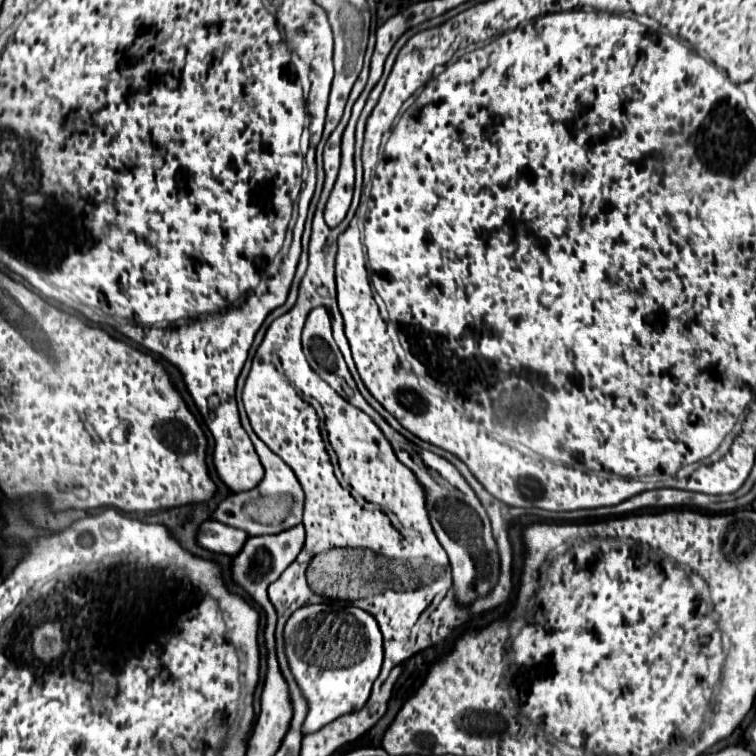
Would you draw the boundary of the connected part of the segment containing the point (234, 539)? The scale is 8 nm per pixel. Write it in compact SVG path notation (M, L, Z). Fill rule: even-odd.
M205 520L197 530L197 544L215 554L235 556L247 540L239 528L229 528L217 520Z

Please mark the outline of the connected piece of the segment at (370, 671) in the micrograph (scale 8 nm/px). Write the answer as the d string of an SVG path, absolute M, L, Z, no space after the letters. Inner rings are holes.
M341 602L307 604L291 614L283 638L291 674L309 708L301 726L303 736L367 704L383 662L383 636L369 612Z

